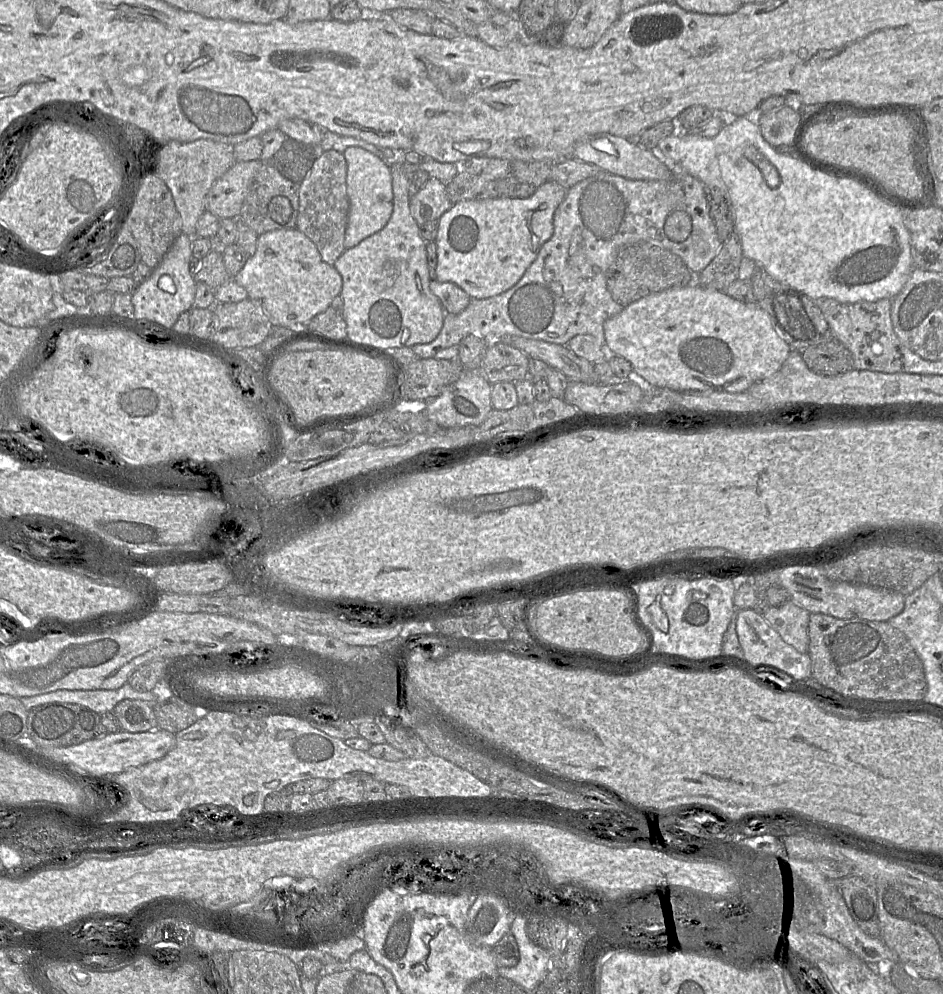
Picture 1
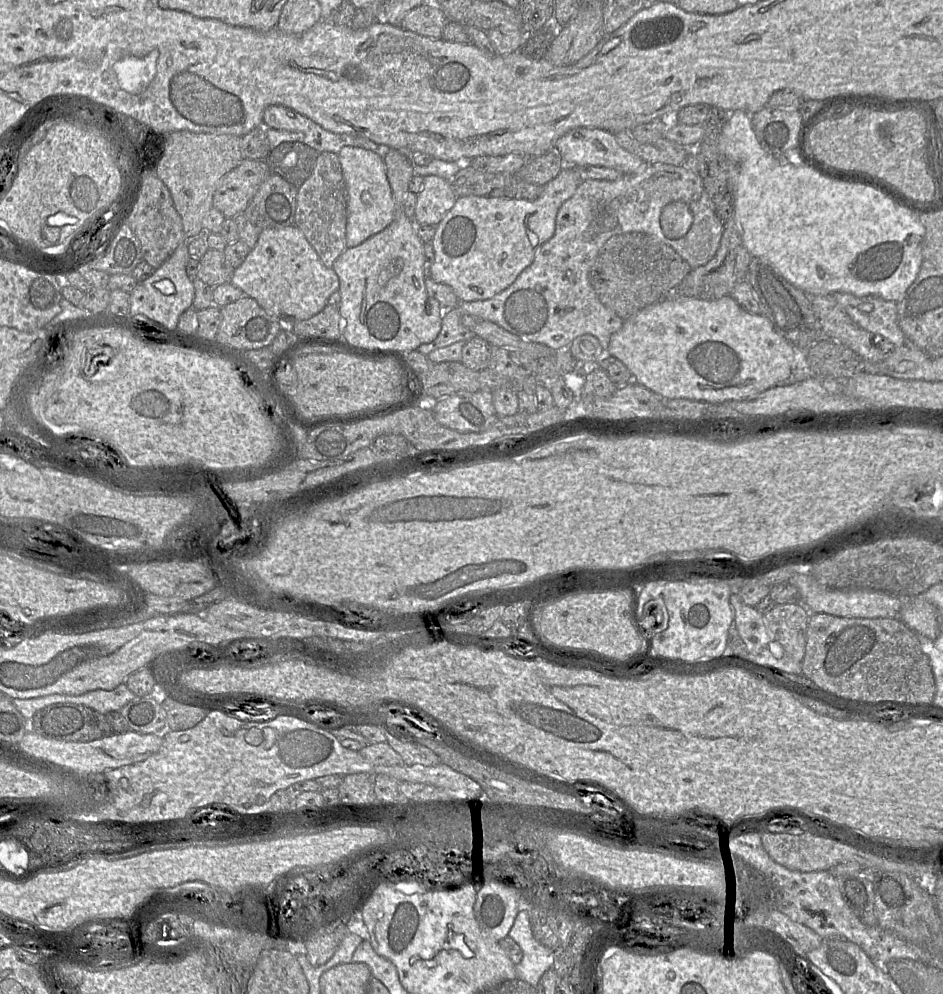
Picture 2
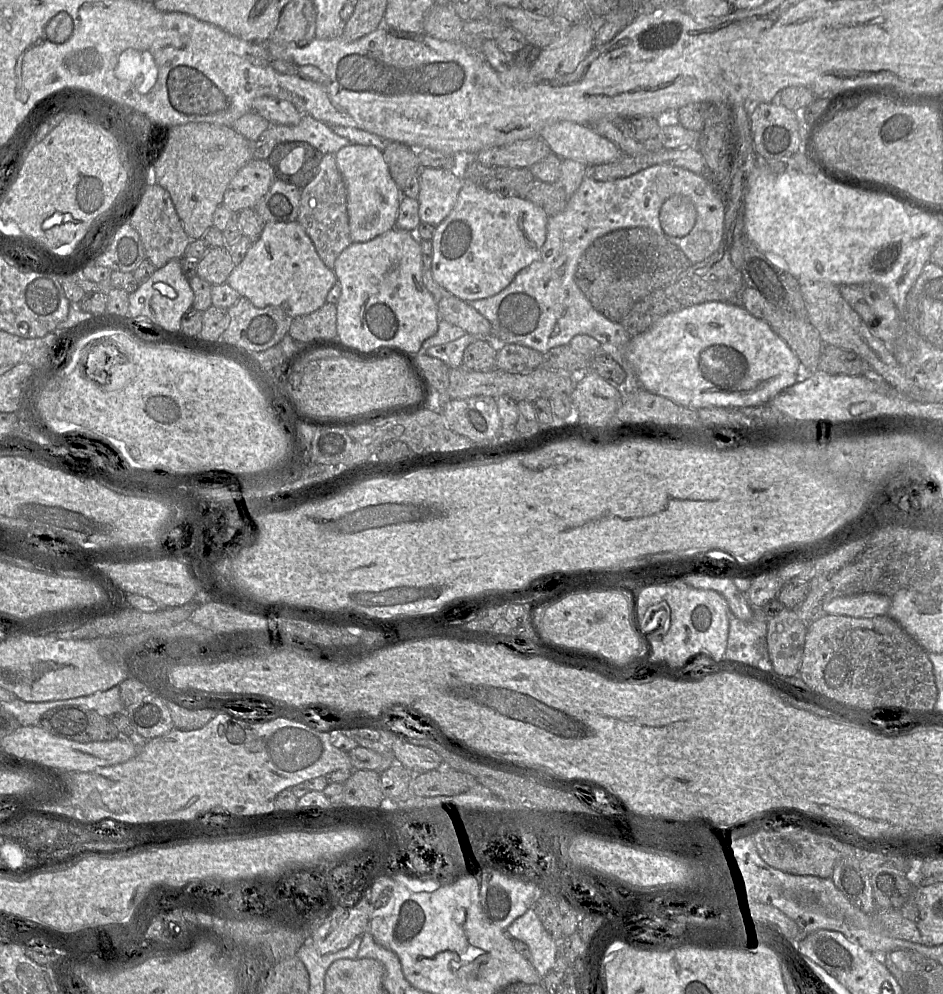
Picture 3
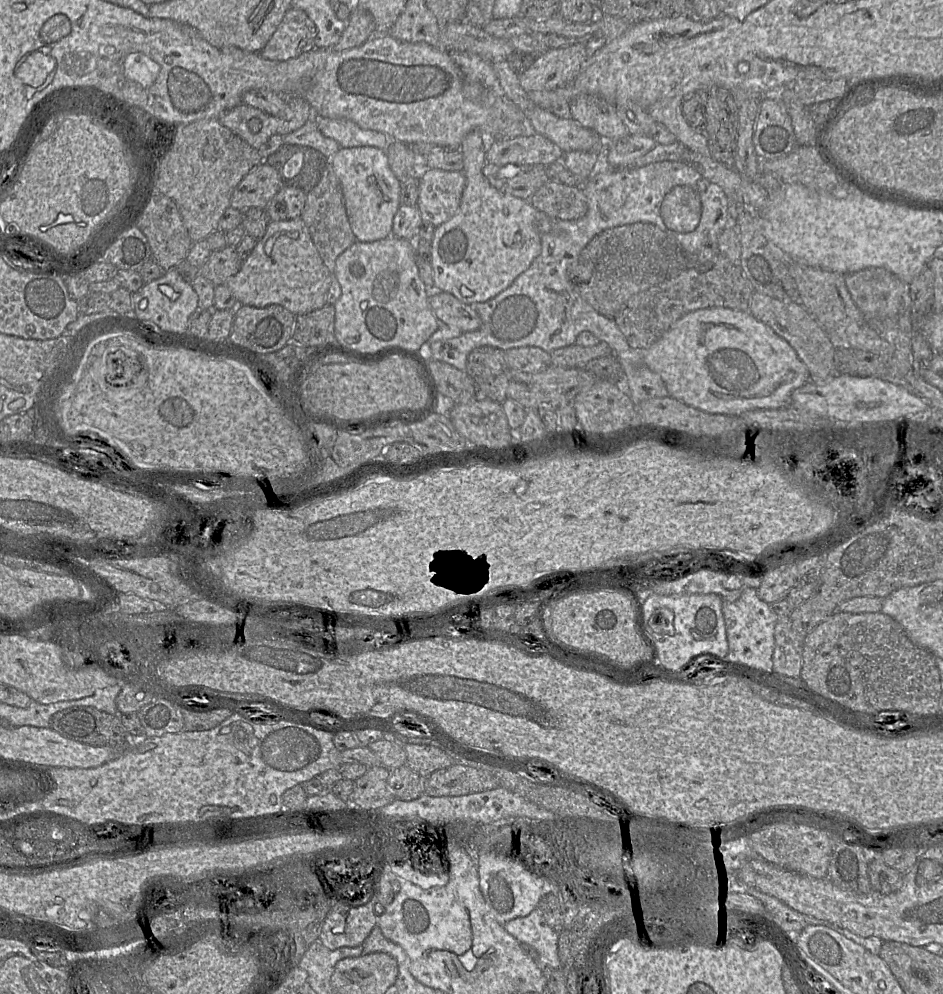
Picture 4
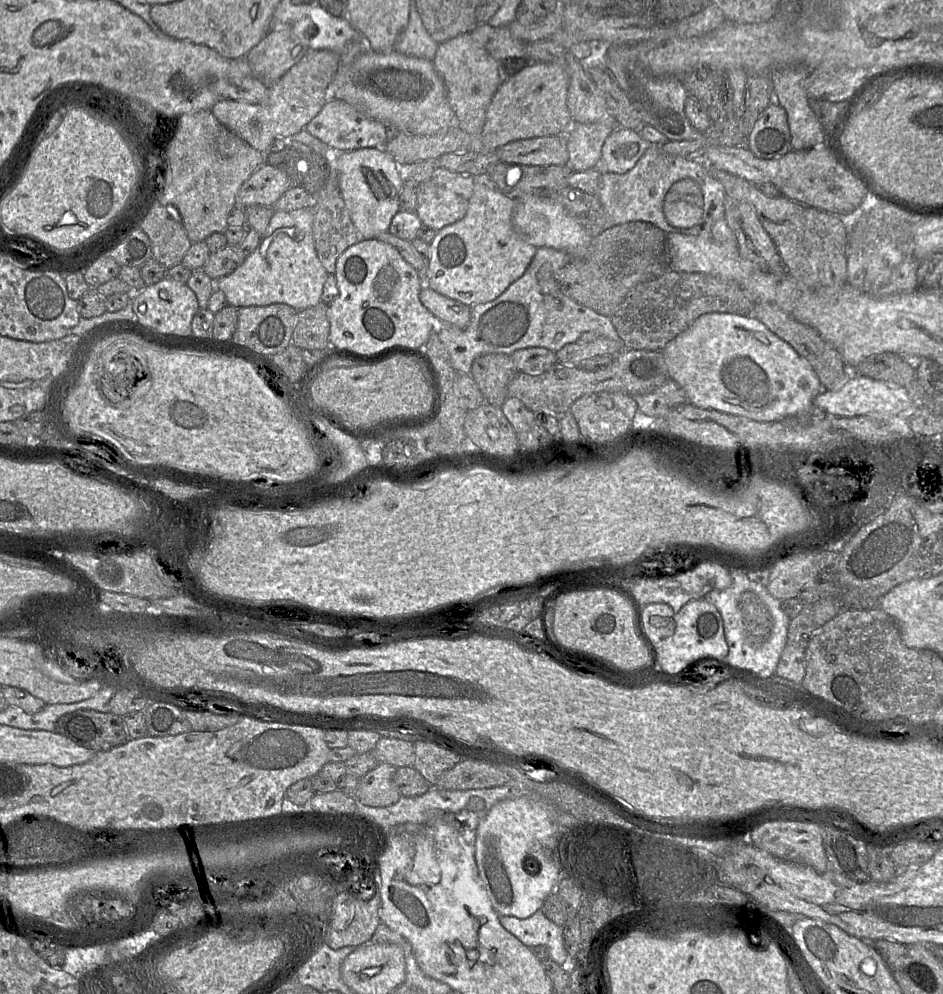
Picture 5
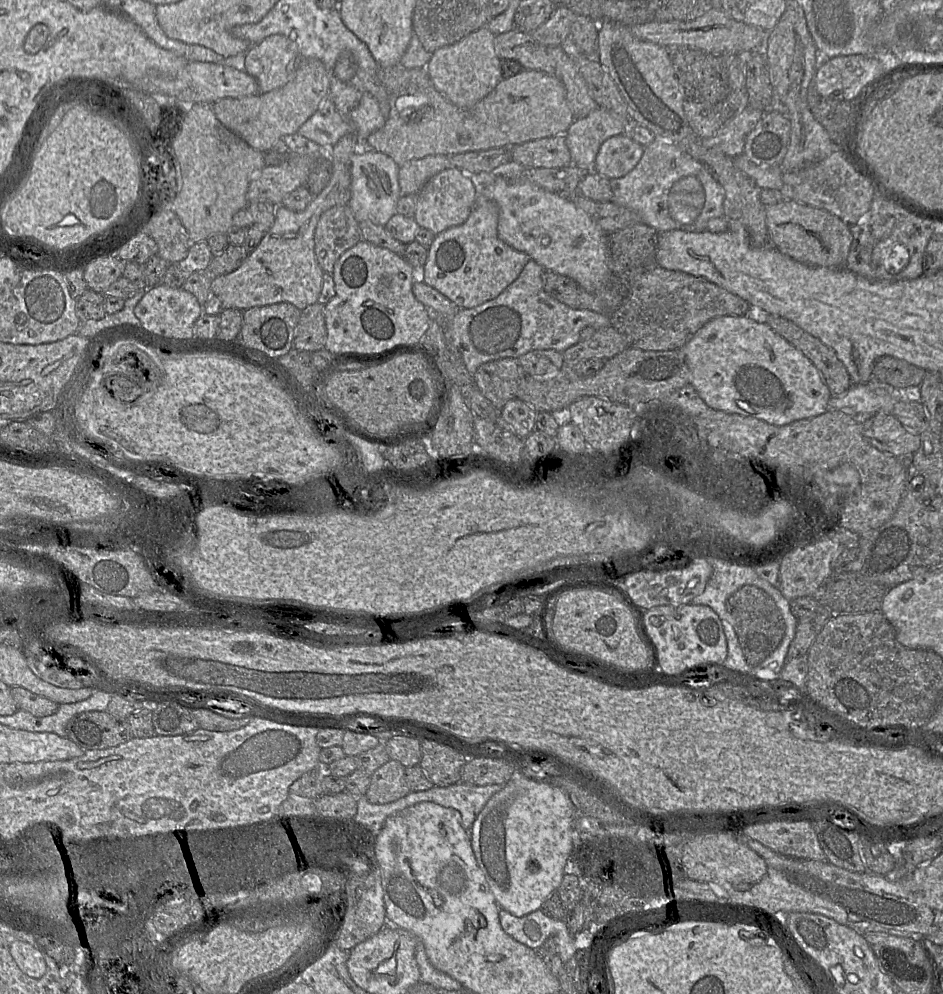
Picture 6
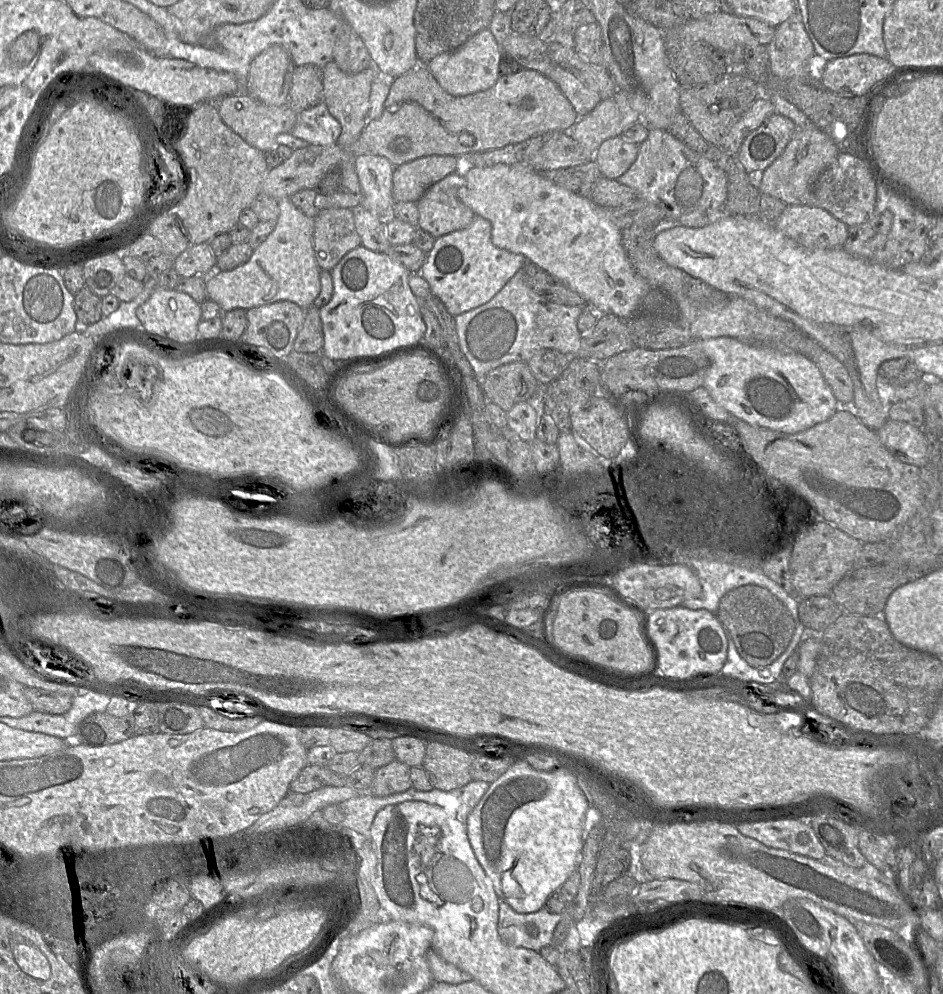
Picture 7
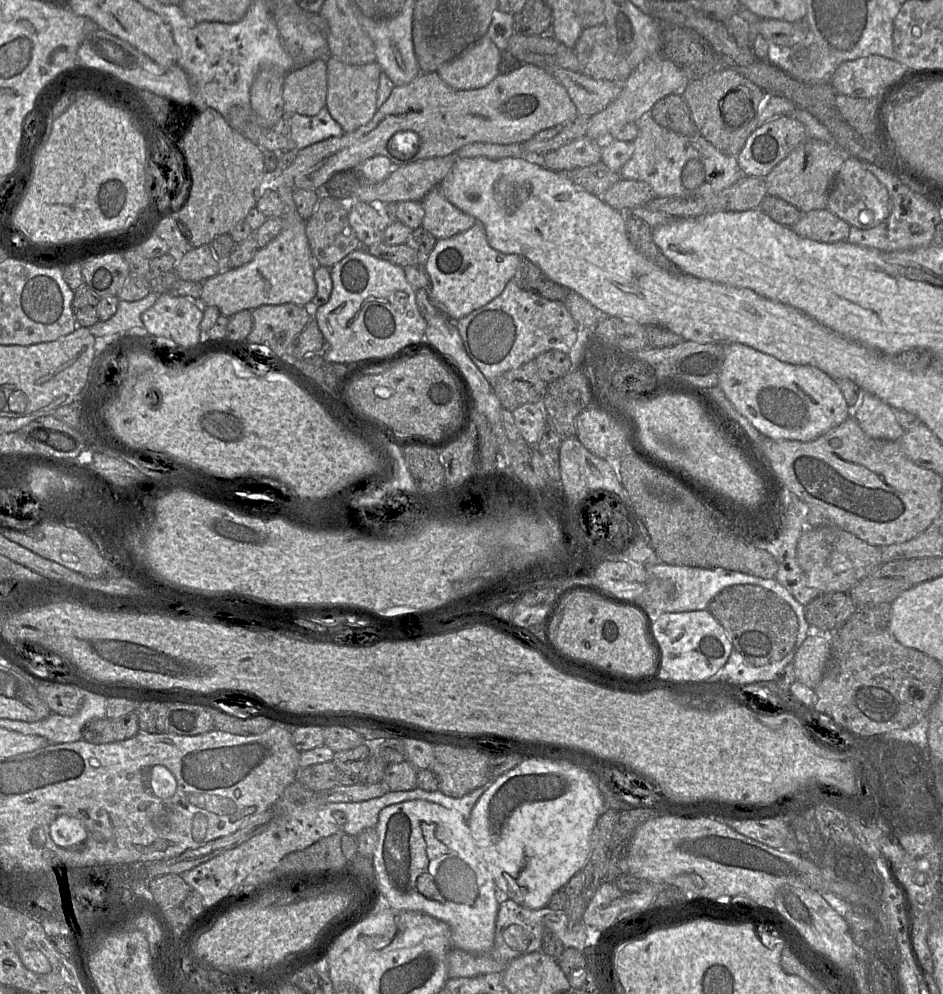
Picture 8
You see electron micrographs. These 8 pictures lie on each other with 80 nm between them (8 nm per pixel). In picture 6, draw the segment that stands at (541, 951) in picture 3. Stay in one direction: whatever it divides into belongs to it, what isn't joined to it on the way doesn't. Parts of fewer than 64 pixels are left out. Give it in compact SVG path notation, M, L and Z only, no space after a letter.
M499 907L499 920L505 933L531 949L538 949L549 937L553 937L563 963L568 963L577 952L574 936L570 934L565 920L548 917L541 910L517 917Z

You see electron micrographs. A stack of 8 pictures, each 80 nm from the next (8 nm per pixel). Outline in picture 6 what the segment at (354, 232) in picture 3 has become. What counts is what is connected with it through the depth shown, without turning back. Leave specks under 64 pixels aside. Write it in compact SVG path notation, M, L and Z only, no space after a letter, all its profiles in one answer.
M368 148L359 149L351 158L351 198L348 203L355 219L385 226L397 213L397 201L401 196L398 182L399 167L388 155Z

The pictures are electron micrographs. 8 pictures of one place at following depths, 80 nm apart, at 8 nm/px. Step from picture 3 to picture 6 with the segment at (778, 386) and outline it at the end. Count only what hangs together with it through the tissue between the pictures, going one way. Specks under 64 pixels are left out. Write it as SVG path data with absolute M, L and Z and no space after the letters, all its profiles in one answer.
M720 316L708 321L682 348L690 369L690 384L711 409L752 417L775 426L816 417L828 411L832 397L814 364L767 324L750 316Z

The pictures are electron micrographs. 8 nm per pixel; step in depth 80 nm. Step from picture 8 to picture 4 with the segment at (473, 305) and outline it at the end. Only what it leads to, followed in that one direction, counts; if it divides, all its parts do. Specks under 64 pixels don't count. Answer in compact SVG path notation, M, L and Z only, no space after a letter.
M476 129L464 137L460 151L464 160L462 173L466 178L466 185L460 207L450 220L436 227L432 240L433 291L450 293L465 304L483 303L504 291L530 267L540 255L542 247L542 234L538 229L539 210L529 200L498 191L483 175L483 167L487 163L486 150L490 144L484 134Z

